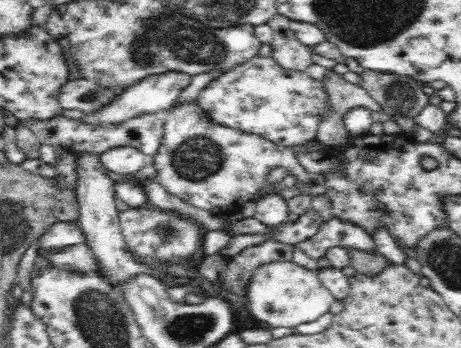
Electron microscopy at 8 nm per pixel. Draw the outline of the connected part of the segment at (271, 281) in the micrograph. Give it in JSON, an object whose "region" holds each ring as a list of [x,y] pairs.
{"region":[[[288,260],[260,264],[252,272],[252,278],[245,284],[243,296],[244,307],[251,318],[256,318],[263,324],[270,324],[274,328],[296,327],[305,322],[315,321],[324,313],[329,312],[330,305],[335,300],[318,279],[317,271],[303,268]]]}

